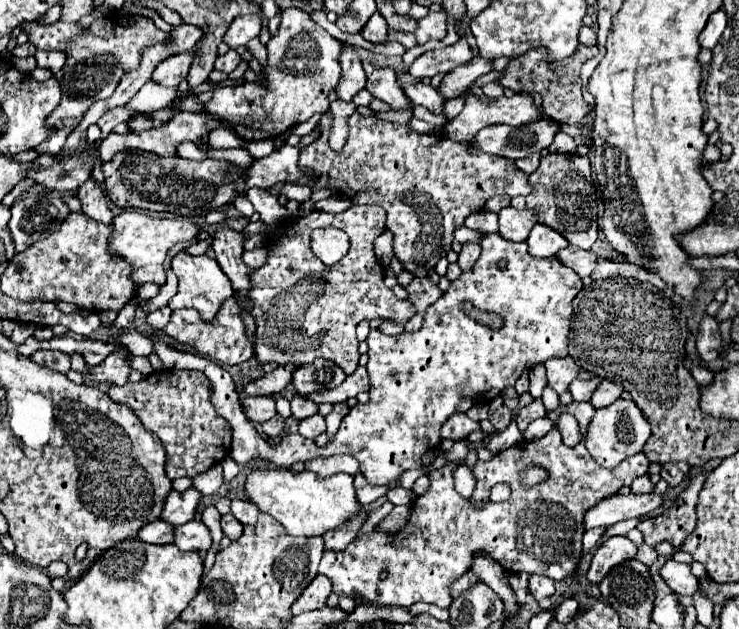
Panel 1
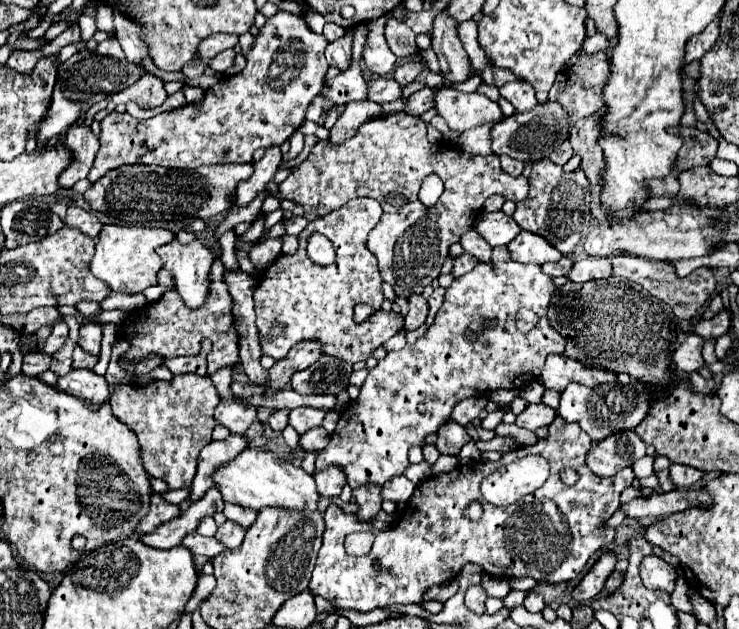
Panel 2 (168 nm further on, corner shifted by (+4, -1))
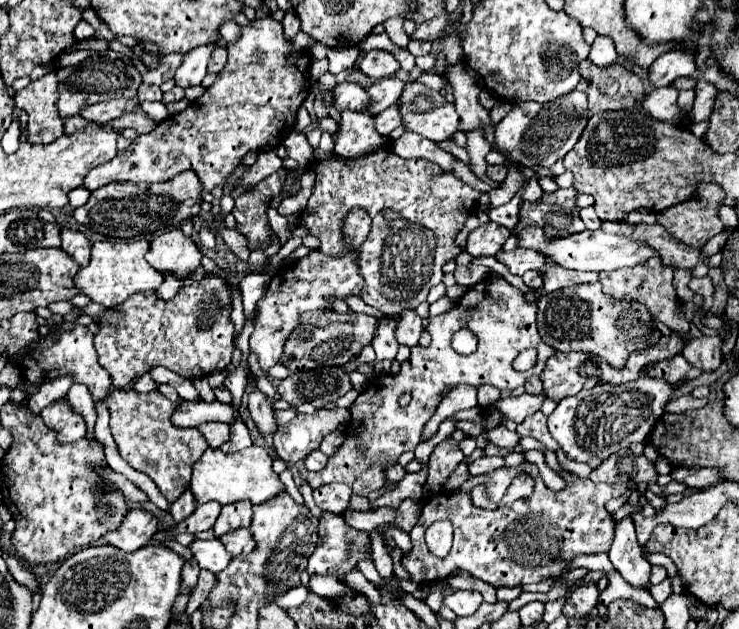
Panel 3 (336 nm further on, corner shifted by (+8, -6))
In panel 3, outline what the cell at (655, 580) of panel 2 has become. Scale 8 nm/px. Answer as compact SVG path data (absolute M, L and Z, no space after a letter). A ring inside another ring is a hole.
M624 517L616 523L614 543L608 551L608 557L616 571L634 587L650 587L650 571L652 565L642 555L642 547L638 545L634 523L630 517Z

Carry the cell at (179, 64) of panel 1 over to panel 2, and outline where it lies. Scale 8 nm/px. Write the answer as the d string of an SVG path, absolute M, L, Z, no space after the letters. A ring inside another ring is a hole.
M146 72L136 84L132 84L128 90L122 90L120 94L112 96L114 104L126 104L128 100L136 102L140 108L144 110L152 110L158 108L164 100L168 98L168 94L164 92L164 84L162 80L158 80L154 74Z

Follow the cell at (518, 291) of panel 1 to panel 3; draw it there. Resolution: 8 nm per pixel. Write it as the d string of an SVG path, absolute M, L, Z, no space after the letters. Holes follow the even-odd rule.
M488 275L480 283L466 289L458 303L430 321L430 347L412 347L410 357L400 365L400 373L392 377L390 373L374 377L370 385L358 395L350 407L350 423L344 429L346 441L328 459L326 467L318 473L310 473L310 487L316 489L326 483L346 483L352 485L370 465L380 465L386 473L390 465L398 463L404 451L412 451L424 433L424 425L434 415L442 397L458 385L492 385L500 391L514 391L524 385L532 375L540 375L548 357L556 351L542 343L536 329L538 307L534 301L526 301L524 291L510 285L502 275ZM470 329L478 337L478 351L472 355L458 355L450 339L456 331ZM524 349L536 349L538 361L530 371L516 371L512 361ZM410 393L412 401L408 407L398 405L398 397Z

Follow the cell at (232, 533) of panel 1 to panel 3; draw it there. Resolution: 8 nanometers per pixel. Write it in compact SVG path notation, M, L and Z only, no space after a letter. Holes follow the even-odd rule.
M236 529L236 531L230 531L230 533L222 535L220 541L224 543L226 551L232 553L232 555L244 555L244 553L252 551L252 547L254 547L252 535L250 535L248 529Z

